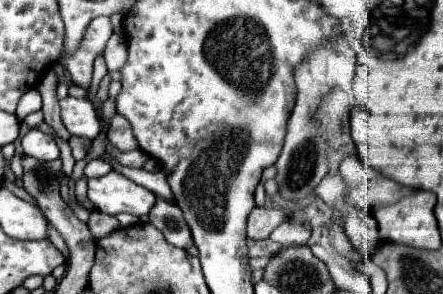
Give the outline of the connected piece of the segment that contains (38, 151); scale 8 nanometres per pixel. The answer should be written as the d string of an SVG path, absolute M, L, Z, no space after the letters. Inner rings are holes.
M29 130L21 142L23 142L23 152L27 156L33 156L43 162L59 158L59 148L55 140L49 134L43 134L41 130Z

